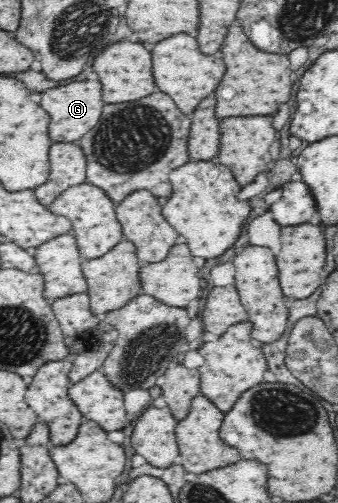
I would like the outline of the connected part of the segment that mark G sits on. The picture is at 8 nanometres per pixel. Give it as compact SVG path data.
M84 80L84 82L72 82L66 86L58 86L52 90L46 90L42 94L42 108L50 114L50 138L54 142L74 142L80 140L88 130L92 130L102 112L102 92L100 92L100 82Z

